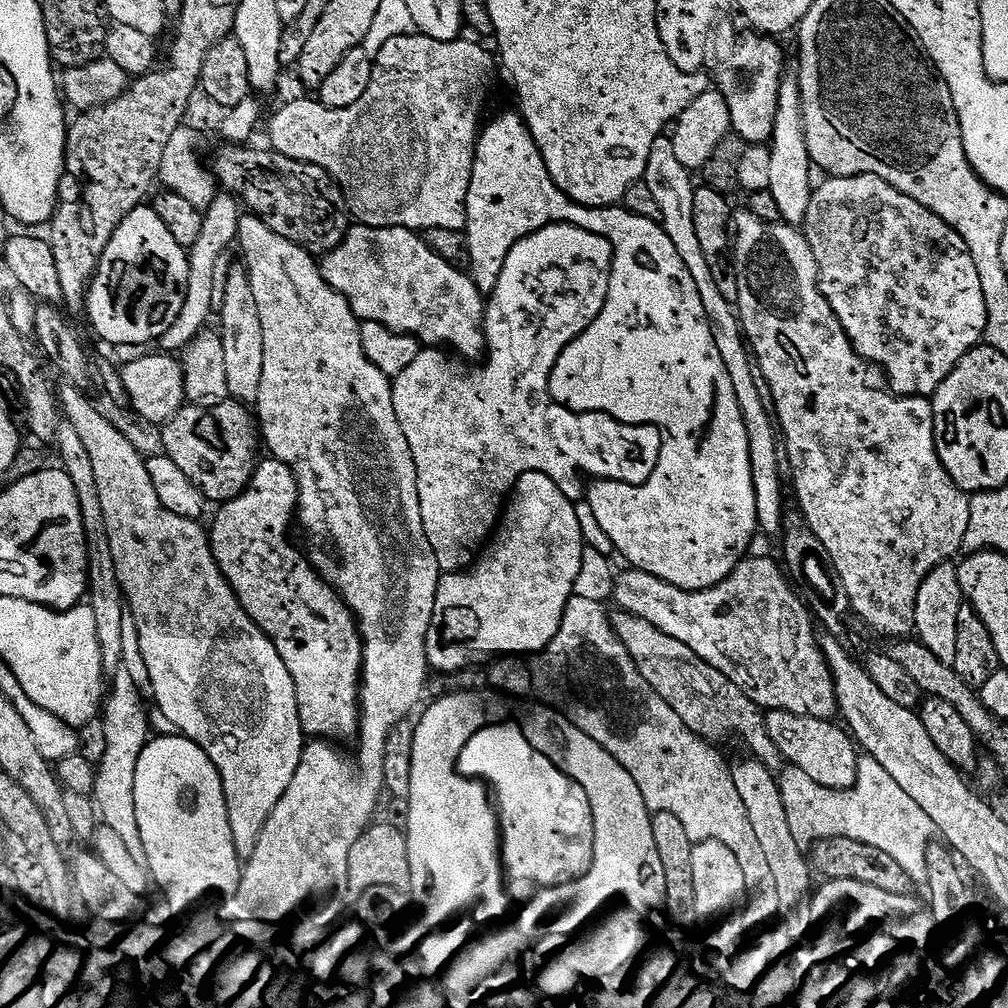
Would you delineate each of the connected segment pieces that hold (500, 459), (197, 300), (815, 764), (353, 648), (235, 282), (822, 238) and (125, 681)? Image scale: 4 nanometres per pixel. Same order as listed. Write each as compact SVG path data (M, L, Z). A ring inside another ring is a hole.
M548 224L545 228L534 230L530 234L523 236L518 242L514 242L514 246L510 246L510 254L506 254L506 262L502 262L502 270L498 274L498 282L494 282L492 291L487 297L484 305L486 355L483 357L482 362L473 363L476 364L473 368L467 368L464 365L467 363L463 359L449 354L443 347L424 346L421 347L417 357L411 359L398 375L391 377L394 414L402 426L402 434L406 434L406 442L410 446L410 454L414 458L414 466L416 467L418 506L422 506L422 526L426 530L426 538L434 550L438 566L444 572L458 572L473 563L474 557L481 551L482 545L489 539L493 529L497 527L498 521L502 516L502 509L506 503L506 497L513 491L516 479L523 472L544 472L546 475L553 477L556 485L568 495L568 499L576 502L579 501L579 496L581 499L582 493L586 488L585 481L580 481L584 475L588 475L588 478L621 480L631 484L640 484L654 470L652 460L648 460L648 468L644 468L644 460L636 460L634 445L638 442L637 425L628 424L623 428L616 418L607 417L606 414L589 410L573 410L567 404L561 404L556 397L550 394L548 389L548 379L560 351L579 332L582 332L585 326L602 310L604 299L608 293L608 279L610 278L611 269L612 248L609 244L598 241L597 238L591 236L587 230L582 230L573 224Z
M227 190L217 191L215 198L208 203L208 207L203 209L202 230L198 230L198 238L194 238L194 242L186 249L188 254L186 298L182 302L182 310L178 310L178 318L174 318L174 322L159 338L158 344L163 351L172 354L177 350L182 350L207 325L204 323L207 322L208 315L211 312L213 315L214 293L218 288L216 267L220 264L220 255L231 244L233 247L236 240L236 227L241 215L242 212L238 207L237 197ZM212 291L214 291L213 296Z
M770 708L764 712L764 725L770 738L791 767L810 774L814 782L827 788L850 788L856 782L858 748L851 735L839 723L832 723L836 722L831 719L819 720L816 716L794 714L781 708Z
M275 458L261 459L257 463L256 471L252 473L250 488L240 492L232 500L223 501L216 512L216 521L210 524L210 543L212 553L216 558L216 564L220 567L220 572L228 579L229 586L236 592L236 597L240 600L240 605L248 612L248 617L254 621L265 634L272 639L272 645L278 650L280 657L286 662L286 668L290 670L290 678L296 687L296 701L298 702L298 712L300 714L300 724L303 725L305 733L312 738L336 738L332 736L352 736L355 737L360 723L360 705L358 703L358 693L362 687L362 632L358 627L357 617L351 607L342 599L341 593L336 592L330 585L324 584L324 580L308 565L308 560L288 541L288 523L294 520L294 513L298 508L298 487L296 476L290 466L286 466L282 461Z
M237 262L229 270L228 277L225 280L223 277L222 291L218 296L218 316L219 312L222 358L226 358L228 391L241 401L255 401L258 384L262 378L262 322L258 322L258 306L254 302L254 290L250 290L248 270L243 263Z
M859 172L856 176L824 178L821 184L817 183L813 187L809 208L802 223L802 233L817 260L821 294L833 308L838 322L844 327L844 332L848 335L849 342L855 346L858 355L883 371L887 387L896 395L931 397L942 382L942 378L946 378L946 374L954 370L962 354L966 354L973 346L981 343L984 327L988 321L988 310L982 292L982 282L978 280L978 270L974 266L974 258L970 258L966 242L941 216L932 212L922 202L918 202L904 192L899 192L893 184L886 182L883 176L877 176L875 172Z
M123 666L117 668L111 675L110 691L102 704L106 754L102 754L99 764L95 765L96 781L91 790L103 823L118 830L118 834L122 834L122 842L134 850L140 847L138 822L134 822L134 766L138 766L138 754L142 754L150 739L149 709L144 708L144 700L145 693L137 688L130 670Z

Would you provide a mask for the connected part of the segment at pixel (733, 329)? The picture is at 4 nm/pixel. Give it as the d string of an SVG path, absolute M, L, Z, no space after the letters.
M666 134L656 136L653 145L650 146L650 154L647 155L642 182L650 186L650 194L654 194L654 202L658 202L660 207L659 219L698 286L702 306L706 310L708 321L712 323L712 333L714 342L718 346L718 354L722 354L722 362L730 374L730 382L734 386L734 394L738 398L738 406L742 410L744 425L748 431L752 481L756 494L756 519L759 527L779 529L782 524L779 472L780 464L782 468L782 448L778 443L778 428L774 423L773 413L766 403L766 396L762 391L757 369L754 367L753 353L741 328L737 309L733 301L724 296L722 290L718 290L710 274L710 266L702 254L697 220L698 204L696 208L696 196L692 193L690 176L689 169L684 168L674 154L671 137Z

